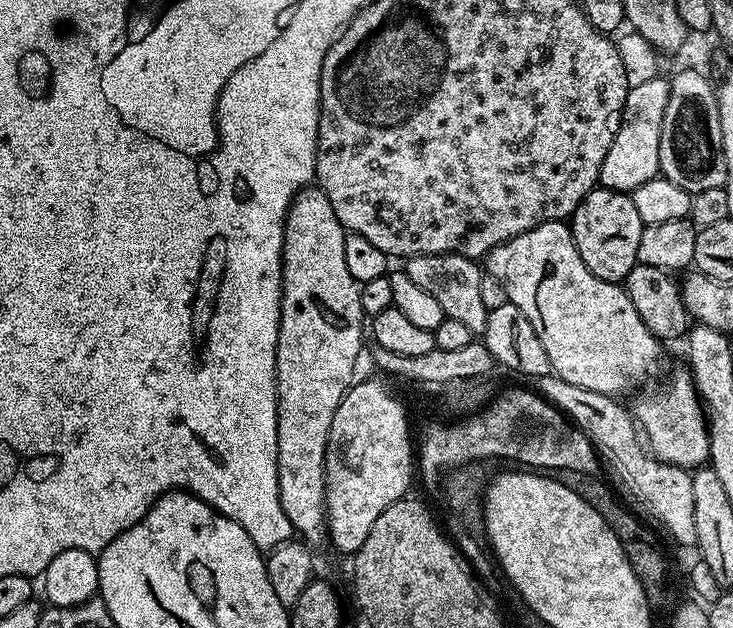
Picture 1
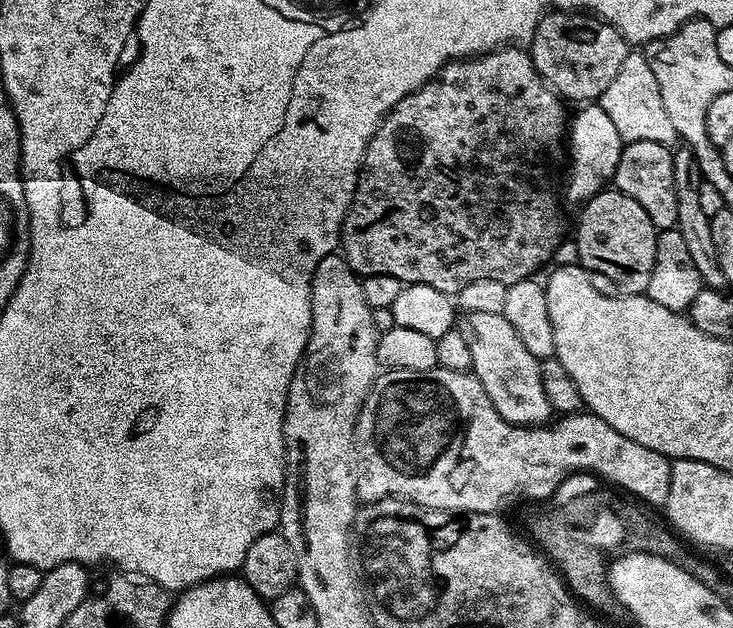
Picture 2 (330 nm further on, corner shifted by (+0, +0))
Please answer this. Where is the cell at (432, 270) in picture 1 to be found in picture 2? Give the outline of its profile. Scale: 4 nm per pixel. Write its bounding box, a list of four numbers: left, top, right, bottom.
[458,312,554,426]

